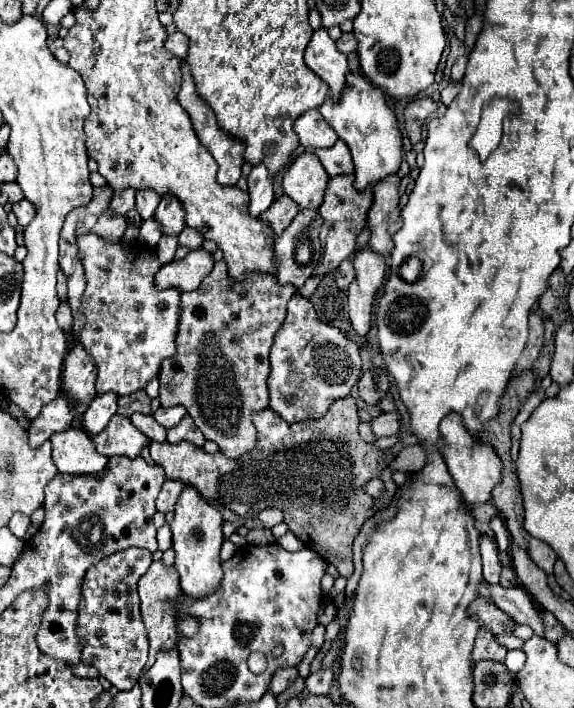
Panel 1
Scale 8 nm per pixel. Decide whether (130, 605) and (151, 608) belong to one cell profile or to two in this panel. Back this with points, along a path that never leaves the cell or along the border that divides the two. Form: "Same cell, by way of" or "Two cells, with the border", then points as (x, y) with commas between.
Two cells, with the border (145, 668), (149, 659), (148, 630), (142, 619), (141, 601), (137, 592), (137, 584), (140, 577), (148, 571), (153, 561)

